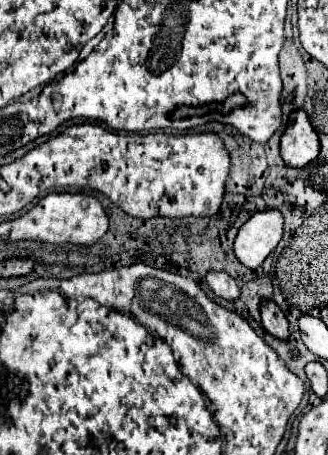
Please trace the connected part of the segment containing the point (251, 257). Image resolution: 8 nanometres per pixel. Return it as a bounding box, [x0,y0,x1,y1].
[235,210,283,270]

